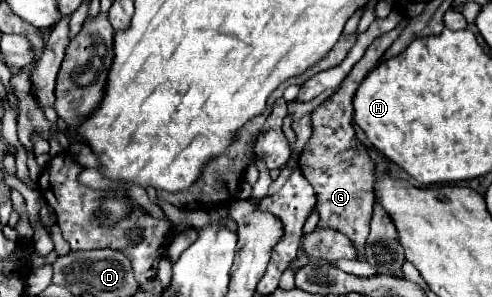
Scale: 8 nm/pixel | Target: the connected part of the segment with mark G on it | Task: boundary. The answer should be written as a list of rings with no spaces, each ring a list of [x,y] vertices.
[[[403,19],[393,31],[379,35],[367,47],[365,55],[355,63],[351,73],[345,77],[343,85],[339,85],[339,89],[311,113],[313,135],[299,157],[299,169],[313,185],[317,195],[317,211],[321,217],[319,227],[337,229],[339,233],[349,237],[353,247],[359,251],[359,255],[365,255],[365,241],[369,235],[369,221],[373,215],[375,161],[371,159],[367,147],[355,135],[351,97],[355,95],[355,89],[359,87],[359,81],[363,81],[365,73],[369,73],[379,63],[379,57],[383,57],[383,53],[399,37],[399,33],[405,27],[405,21],[407,19]]]

